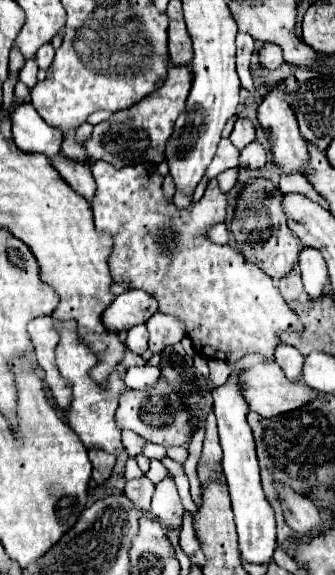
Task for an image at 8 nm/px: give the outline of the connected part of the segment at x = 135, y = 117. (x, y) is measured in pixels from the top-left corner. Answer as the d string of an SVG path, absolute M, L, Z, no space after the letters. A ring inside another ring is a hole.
M170 66L164 84L158 90L154 90L152 94L148 94L130 108L114 112L110 120L104 120L94 126L92 136L84 144L86 152L90 154L92 160L106 160L116 168L142 162L160 164L164 160L164 144L172 134L174 120L184 110L184 102L188 98L190 88L192 88L190 66Z

